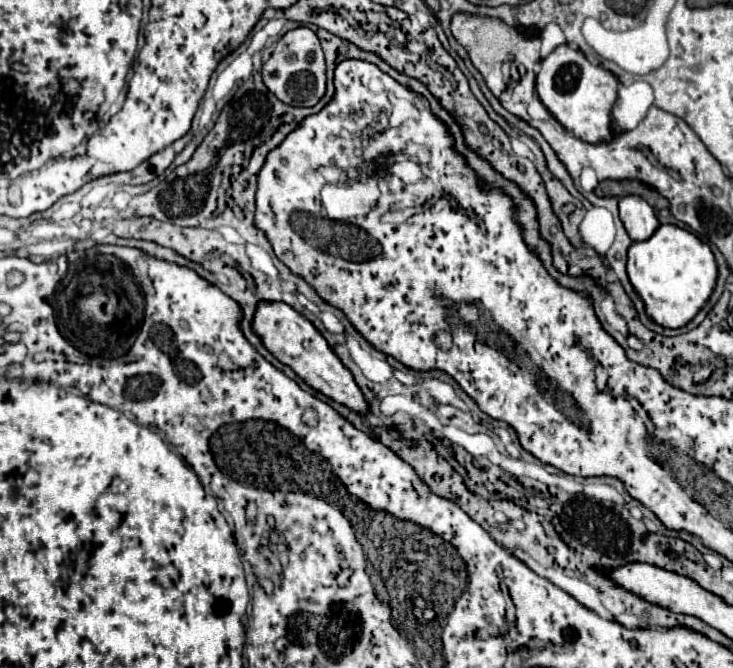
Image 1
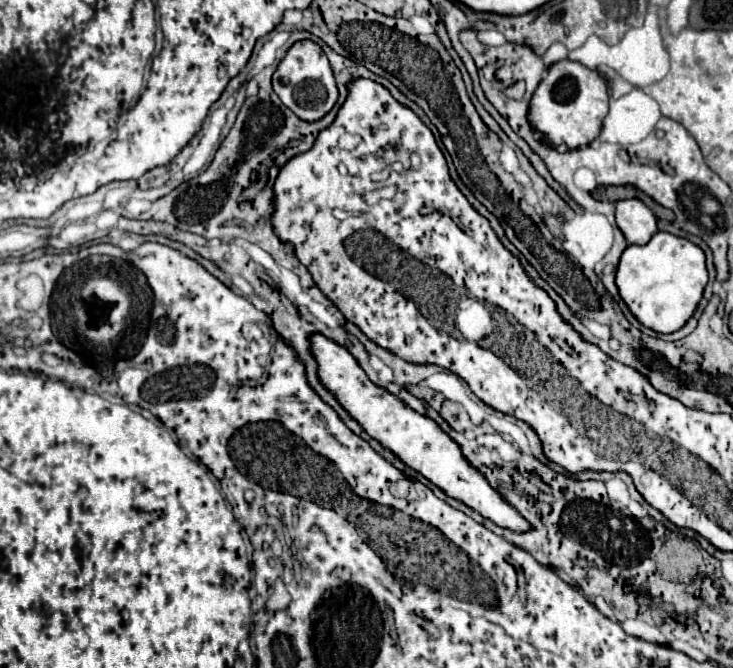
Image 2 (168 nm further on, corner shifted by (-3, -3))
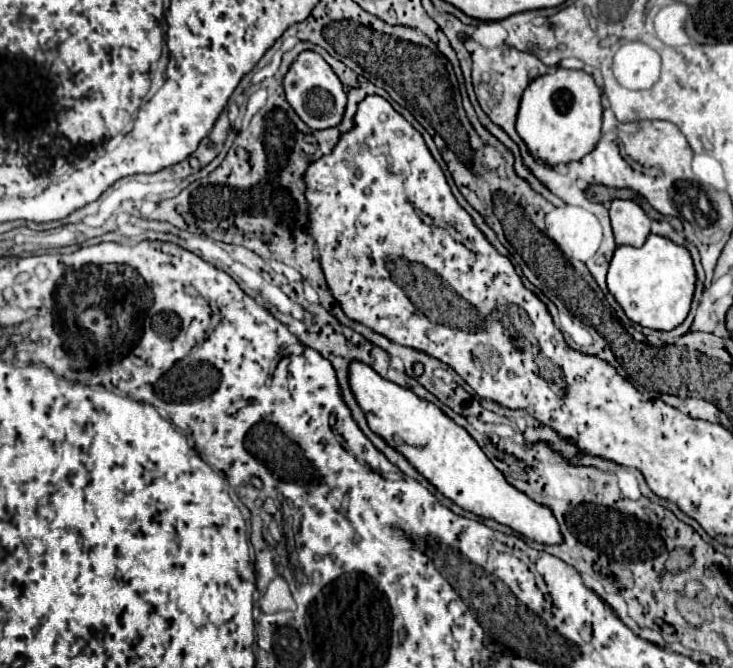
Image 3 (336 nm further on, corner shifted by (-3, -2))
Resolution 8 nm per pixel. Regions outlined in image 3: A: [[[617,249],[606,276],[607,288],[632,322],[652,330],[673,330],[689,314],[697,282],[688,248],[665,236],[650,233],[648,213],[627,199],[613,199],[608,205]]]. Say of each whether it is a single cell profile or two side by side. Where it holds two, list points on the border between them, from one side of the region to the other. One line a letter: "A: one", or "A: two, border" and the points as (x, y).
A: two, border (649, 232), (646, 240), (640, 246), (628, 244), (617, 246)

